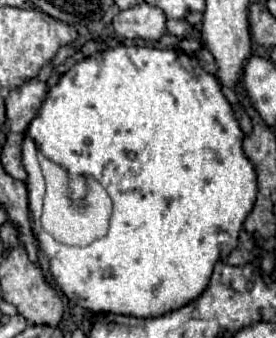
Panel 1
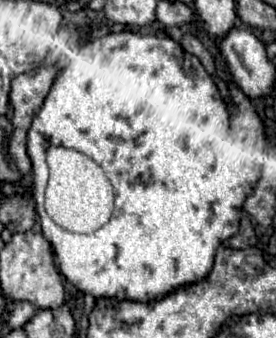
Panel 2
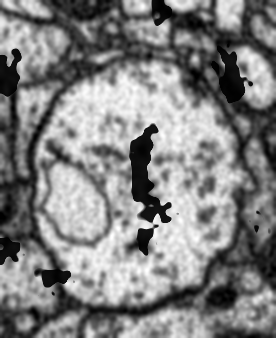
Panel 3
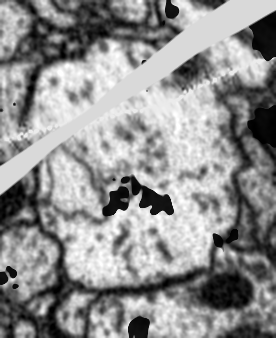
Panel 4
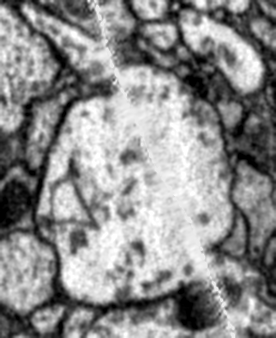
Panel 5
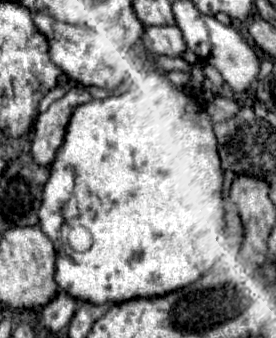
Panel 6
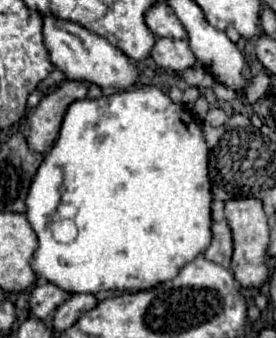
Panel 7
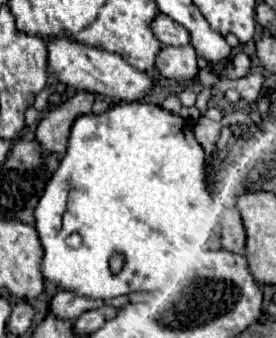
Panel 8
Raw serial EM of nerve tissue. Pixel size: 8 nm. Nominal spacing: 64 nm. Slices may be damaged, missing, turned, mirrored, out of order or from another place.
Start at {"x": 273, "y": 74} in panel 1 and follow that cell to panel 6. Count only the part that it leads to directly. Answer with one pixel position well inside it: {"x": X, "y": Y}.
{"x": 220, "y": 46}

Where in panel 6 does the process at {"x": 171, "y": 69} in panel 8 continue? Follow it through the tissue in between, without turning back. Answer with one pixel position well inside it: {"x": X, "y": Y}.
{"x": 167, "y": 40}

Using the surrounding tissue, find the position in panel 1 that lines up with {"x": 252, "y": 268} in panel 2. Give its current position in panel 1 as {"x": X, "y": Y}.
{"x": 249, "y": 283}

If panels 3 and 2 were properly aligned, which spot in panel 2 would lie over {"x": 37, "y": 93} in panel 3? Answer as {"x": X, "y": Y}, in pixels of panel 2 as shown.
{"x": 37, "y": 81}

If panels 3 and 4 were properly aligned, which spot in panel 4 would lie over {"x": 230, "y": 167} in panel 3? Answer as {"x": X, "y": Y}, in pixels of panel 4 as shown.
{"x": 230, "y": 149}

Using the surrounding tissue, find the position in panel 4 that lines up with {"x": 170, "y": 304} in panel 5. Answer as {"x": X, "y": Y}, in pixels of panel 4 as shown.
{"x": 174, "y": 286}

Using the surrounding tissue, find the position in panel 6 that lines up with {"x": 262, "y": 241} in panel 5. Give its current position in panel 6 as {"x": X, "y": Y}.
{"x": 260, "y": 241}

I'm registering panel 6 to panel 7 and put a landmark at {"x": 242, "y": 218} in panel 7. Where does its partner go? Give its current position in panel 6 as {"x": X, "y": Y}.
{"x": 249, "y": 206}

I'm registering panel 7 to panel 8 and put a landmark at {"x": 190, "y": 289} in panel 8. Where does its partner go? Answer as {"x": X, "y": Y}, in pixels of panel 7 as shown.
{"x": 172, "y": 298}

